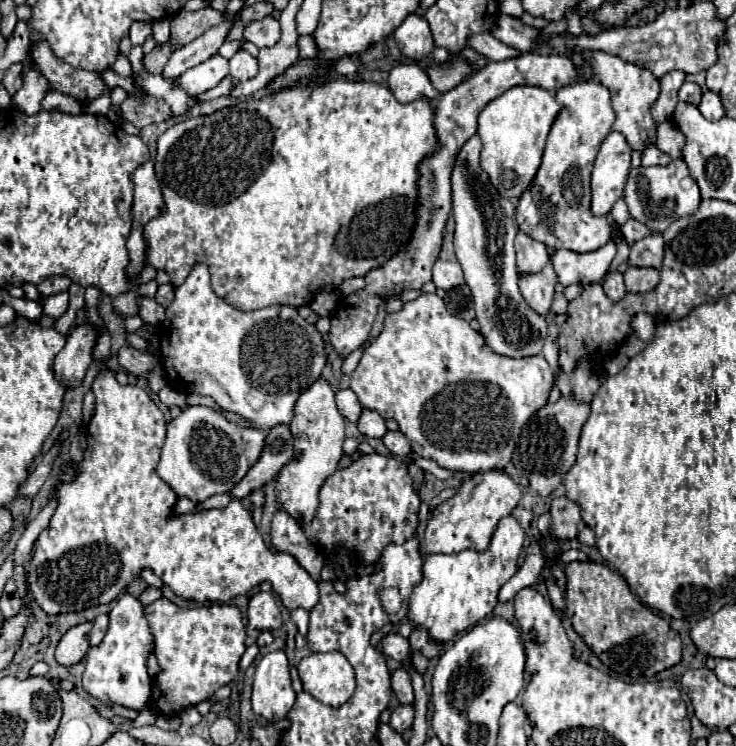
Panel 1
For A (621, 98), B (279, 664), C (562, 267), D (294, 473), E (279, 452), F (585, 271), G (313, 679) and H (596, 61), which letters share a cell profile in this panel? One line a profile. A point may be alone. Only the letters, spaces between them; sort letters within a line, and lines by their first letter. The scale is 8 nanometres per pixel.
A H
B
C F
D
E
G

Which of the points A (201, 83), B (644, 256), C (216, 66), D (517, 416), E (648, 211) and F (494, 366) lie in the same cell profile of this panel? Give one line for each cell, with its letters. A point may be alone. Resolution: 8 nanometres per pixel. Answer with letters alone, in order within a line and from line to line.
A C
B
D F
E

